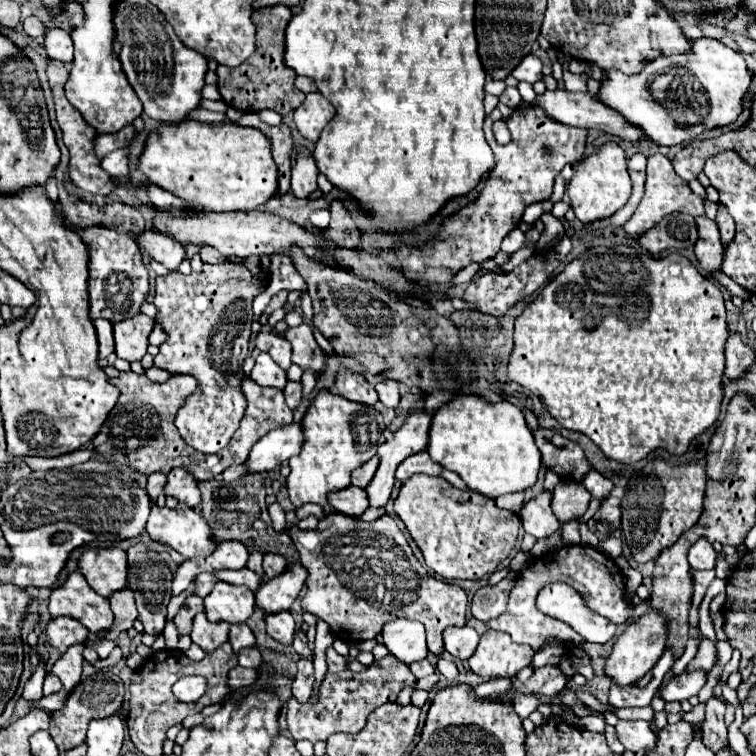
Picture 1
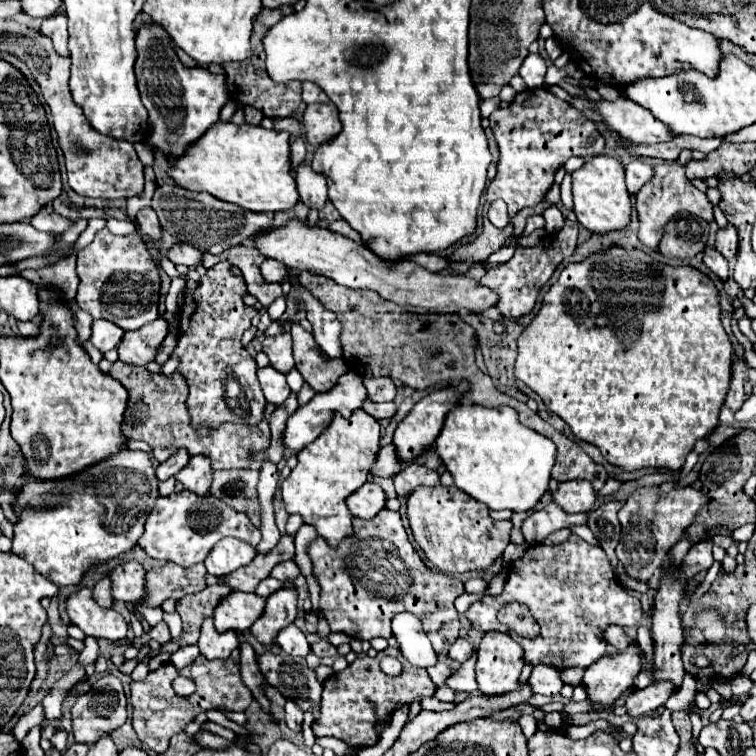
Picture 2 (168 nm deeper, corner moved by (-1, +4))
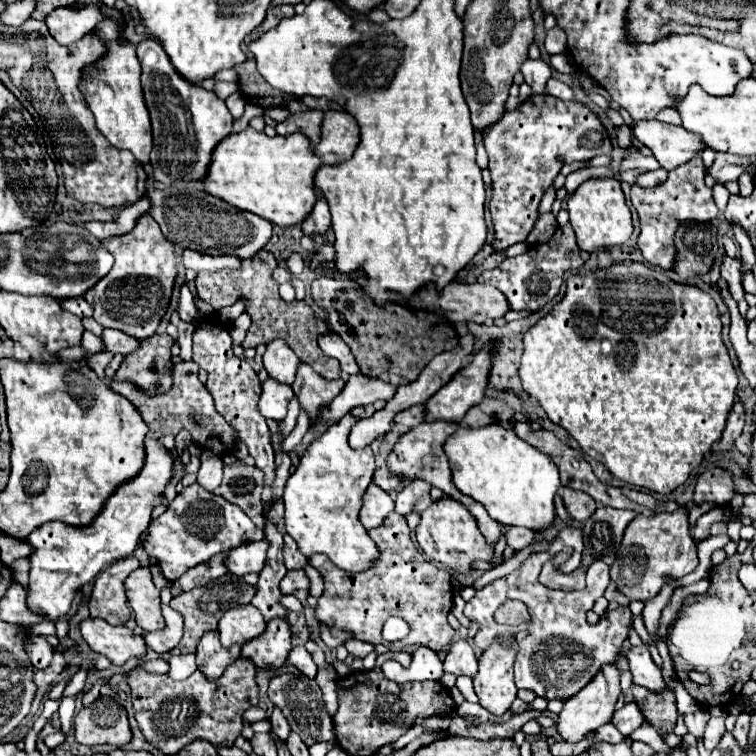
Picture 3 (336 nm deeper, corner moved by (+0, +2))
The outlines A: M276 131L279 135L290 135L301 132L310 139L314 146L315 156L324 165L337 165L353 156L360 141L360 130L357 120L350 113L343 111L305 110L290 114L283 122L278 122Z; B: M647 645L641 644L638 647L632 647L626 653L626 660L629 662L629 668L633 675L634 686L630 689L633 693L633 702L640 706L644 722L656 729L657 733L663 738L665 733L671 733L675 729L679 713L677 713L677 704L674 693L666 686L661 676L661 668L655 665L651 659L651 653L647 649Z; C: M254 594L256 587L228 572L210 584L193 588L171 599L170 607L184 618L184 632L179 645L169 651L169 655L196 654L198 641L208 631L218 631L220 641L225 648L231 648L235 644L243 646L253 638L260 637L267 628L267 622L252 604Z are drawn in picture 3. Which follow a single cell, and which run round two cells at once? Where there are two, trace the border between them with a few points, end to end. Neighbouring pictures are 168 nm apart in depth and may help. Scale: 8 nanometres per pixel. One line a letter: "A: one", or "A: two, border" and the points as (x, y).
A: two, border (324, 112), (320, 124), (320, 139), (315, 146)
B: two, border (634, 685), (643, 686), (654, 692), (661, 692), (666, 686)
C: two, border (251, 604), (242, 604), (240, 602), (230, 607), (218, 621), (218, 630)

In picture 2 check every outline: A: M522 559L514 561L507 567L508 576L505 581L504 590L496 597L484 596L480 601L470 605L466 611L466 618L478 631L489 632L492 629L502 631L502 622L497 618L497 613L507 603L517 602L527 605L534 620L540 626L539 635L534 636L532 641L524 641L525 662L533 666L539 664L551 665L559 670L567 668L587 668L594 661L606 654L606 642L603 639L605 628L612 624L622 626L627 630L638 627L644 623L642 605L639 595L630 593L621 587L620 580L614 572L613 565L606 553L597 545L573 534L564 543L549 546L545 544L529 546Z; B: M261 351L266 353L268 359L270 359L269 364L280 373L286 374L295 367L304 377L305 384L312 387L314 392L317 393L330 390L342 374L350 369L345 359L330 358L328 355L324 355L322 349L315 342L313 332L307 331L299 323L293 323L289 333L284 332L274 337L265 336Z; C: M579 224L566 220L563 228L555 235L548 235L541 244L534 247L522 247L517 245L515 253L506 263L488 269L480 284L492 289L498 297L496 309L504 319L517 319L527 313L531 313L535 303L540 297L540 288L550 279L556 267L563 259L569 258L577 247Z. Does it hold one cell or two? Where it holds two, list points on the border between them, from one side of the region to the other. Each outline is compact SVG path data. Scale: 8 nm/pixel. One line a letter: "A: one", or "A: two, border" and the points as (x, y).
A: one
B: two, border (290, 332), (292, 357), (295, 366)
C: one

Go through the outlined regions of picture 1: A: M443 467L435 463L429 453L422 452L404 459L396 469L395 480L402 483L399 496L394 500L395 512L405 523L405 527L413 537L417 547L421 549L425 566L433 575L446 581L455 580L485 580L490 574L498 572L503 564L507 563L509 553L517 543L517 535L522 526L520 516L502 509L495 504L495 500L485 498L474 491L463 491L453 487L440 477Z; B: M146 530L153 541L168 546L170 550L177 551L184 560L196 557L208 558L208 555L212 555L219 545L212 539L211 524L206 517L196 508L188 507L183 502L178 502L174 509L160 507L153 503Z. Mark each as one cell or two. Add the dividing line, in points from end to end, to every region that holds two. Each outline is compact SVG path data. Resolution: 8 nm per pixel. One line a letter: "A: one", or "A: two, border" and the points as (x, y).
A: two, border (439, 476), (417, 473), (402, 483)
B: one

